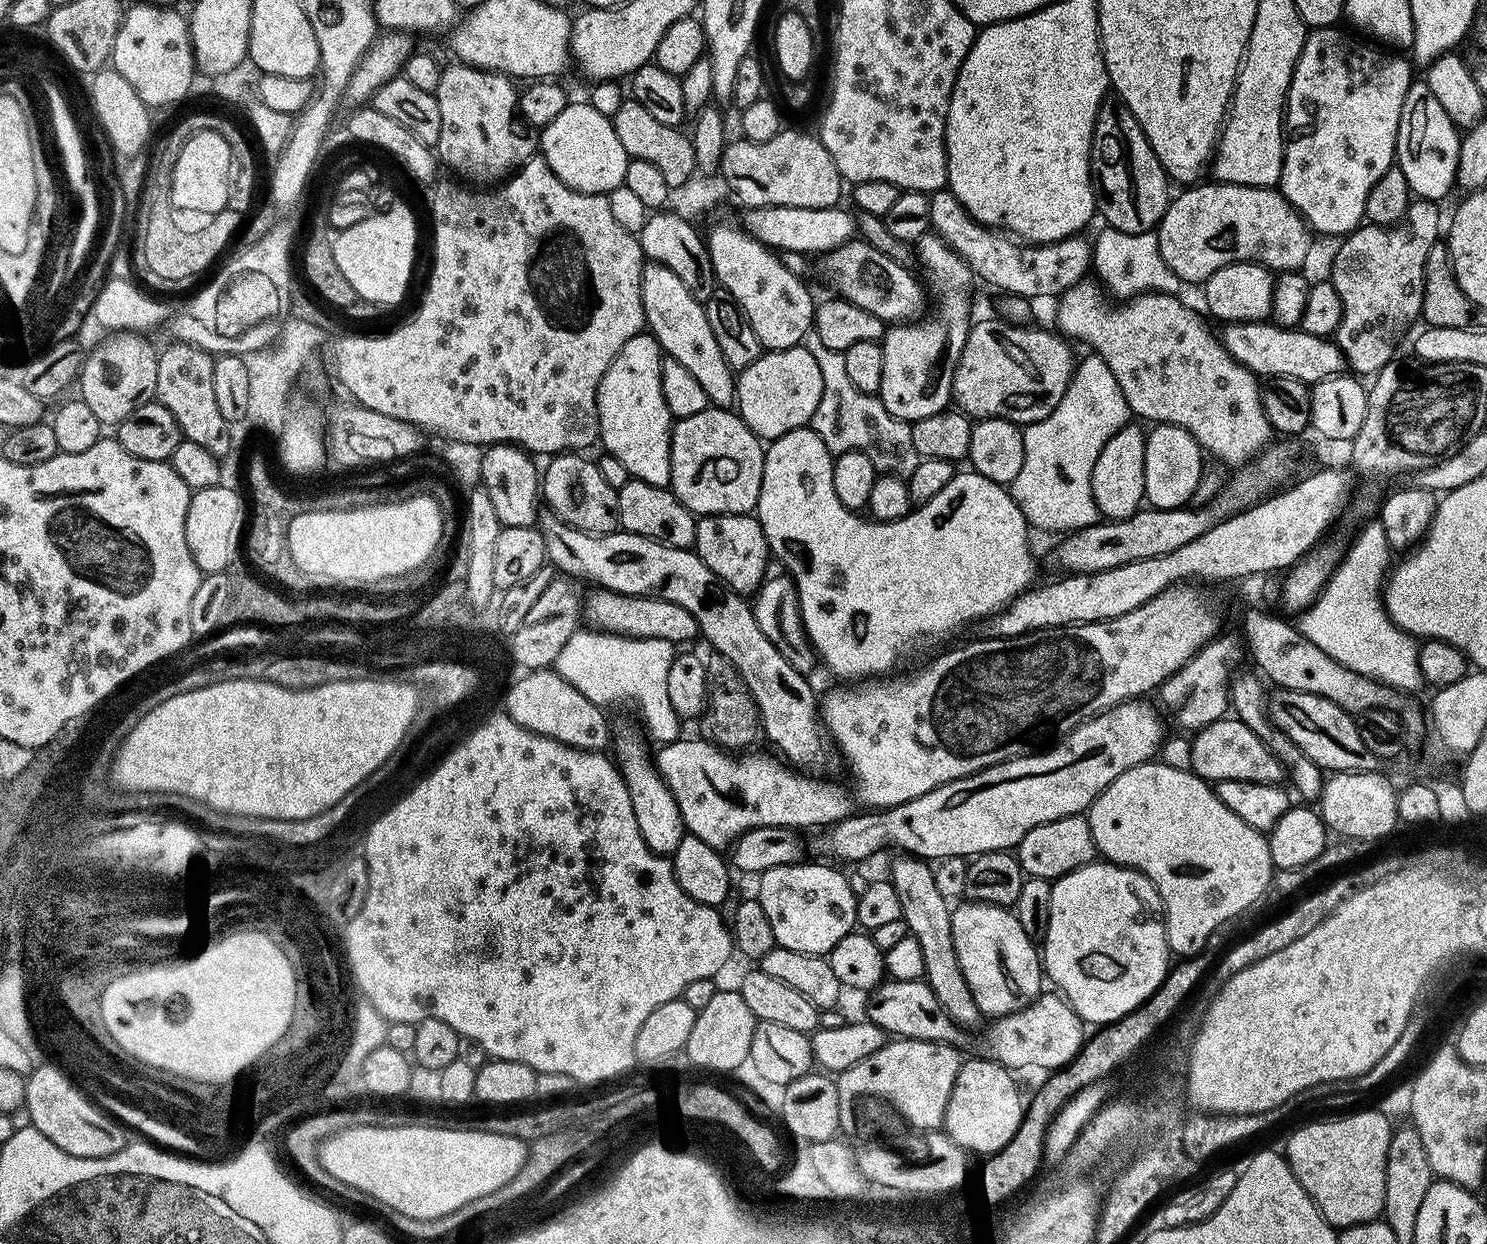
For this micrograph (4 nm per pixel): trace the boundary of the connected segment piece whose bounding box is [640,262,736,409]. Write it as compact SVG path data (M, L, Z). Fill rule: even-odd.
M651 262L645 263L640 274L640 297L644 323L659 342L661 353L682 362L682 366L694 374L698 386L706 390L709 405L731 409L736 398L736 376L718 346L718 338L714 338L714 330L710 330L707 307L682 286L682 278L678 278L674 270L666 270L666 266Z

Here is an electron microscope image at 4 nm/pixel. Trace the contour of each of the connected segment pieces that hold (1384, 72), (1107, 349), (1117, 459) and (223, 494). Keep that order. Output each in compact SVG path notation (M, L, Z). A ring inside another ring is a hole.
M1340 26L1312 28L1304 37L1302 54L1298 58L1296 69L1292 75L1292 81L1288 87L1288 102L1286 105L1287 140L1284 145L1284 161L1282 162L1282 170L1280 171L1278 191L1280 195L1283 196L1284 201L1296 211L1296 215L1304 221L1305 225L1307 225L1313 233L1321 232L1324 236L1343 238L1347 236L1348 233L1354 231L1355 228L1361 227L1362 221L1364 220L1364 211L1366 210L1366 198L1370 194L1370 190L1374 190L1376 183L1394 167L1394 161L1396 159L1396 139L1400 133L1400 122L1405 119L1406 105L1408 104L1408 90L1414 83L1414 77L1412 77L1413 65L1409 63L1407 59L1404 61L1400 56L1391 56L1390 53L1383 52L1383 47L1374 47L1378 48L1371 48L1370 45L1363 44L1362 41L1355 40L1352 36L1347 36L1347 34L1340 29Z
M1088 278L1067 288L1057 303L1060 305L1056 308L1055 327L1073 341L1085 340L1092 347L1089 349L1110 366L1122 394L1126 394L1132 416L1156 424L1177 424L1194 437L1209 457L1212 455L1224 464L1244 466L1255 461L1269 447L1268 439L1274 436L1264 413L1262 384L1256 373L1243 368L1224 349L1223 343L1212 337L1203 318L1194 309L1187 308L1184 300L1165 292L1149 291L1125 299L1115 308L1104 294L1105 289L1099 283L1091 284Z
M1129 422L1124 428L1119 428L1106 442L1102 454L1098 454L1098 462L1094 462L1092 492L1096 495L1096 503L1099 504L1101 513L1112 522L1129 520L1134 513L1141 511L1146 500L1144 495L1146 432L1139 426L1141 427L1139 423Z
M217 486L215 488L198 488L192 492L192 501L186 510L186 546L190 546L190 554L194 558L194 562L200 567L201 573L227 573L230 566L236 560L236 555L241 555L242 541L246 536L246 500L239 496L232 488L224 488L225 486Z

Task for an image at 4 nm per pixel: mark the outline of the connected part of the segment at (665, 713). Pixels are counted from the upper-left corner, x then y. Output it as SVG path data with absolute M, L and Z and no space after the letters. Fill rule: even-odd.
M597 630L580 631L573 631L566 646L562 646L562 654L558 654L554 671L566 678L574 690L586 694L590 702L601 706L633 704L644 719L643 731L649 737L652 735L660 740L661 745L671 744L677 739L681 735L682 720L674 706L670 706L670 690L666 690L666 678L670 678L670 666L674 659L674 645L666 640L632 639Z

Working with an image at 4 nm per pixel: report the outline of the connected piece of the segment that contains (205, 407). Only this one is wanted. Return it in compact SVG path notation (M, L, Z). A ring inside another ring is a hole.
M189 342L172 344L165 352L159 353L156 365L158 366L158 378L156 379L155 399L162 406L166 406L166 410L170 410L170 414L174 414L174 418L179 424L188 421L188 416L192 416L192 412L194 412L196 420L200 420L200 416L204 416L204 420L212 420L212 424L216 424L216 428L220 428L222 410L218 410L218 402L214 402L214 378L212 375L216 361L211 352L204 352Z

